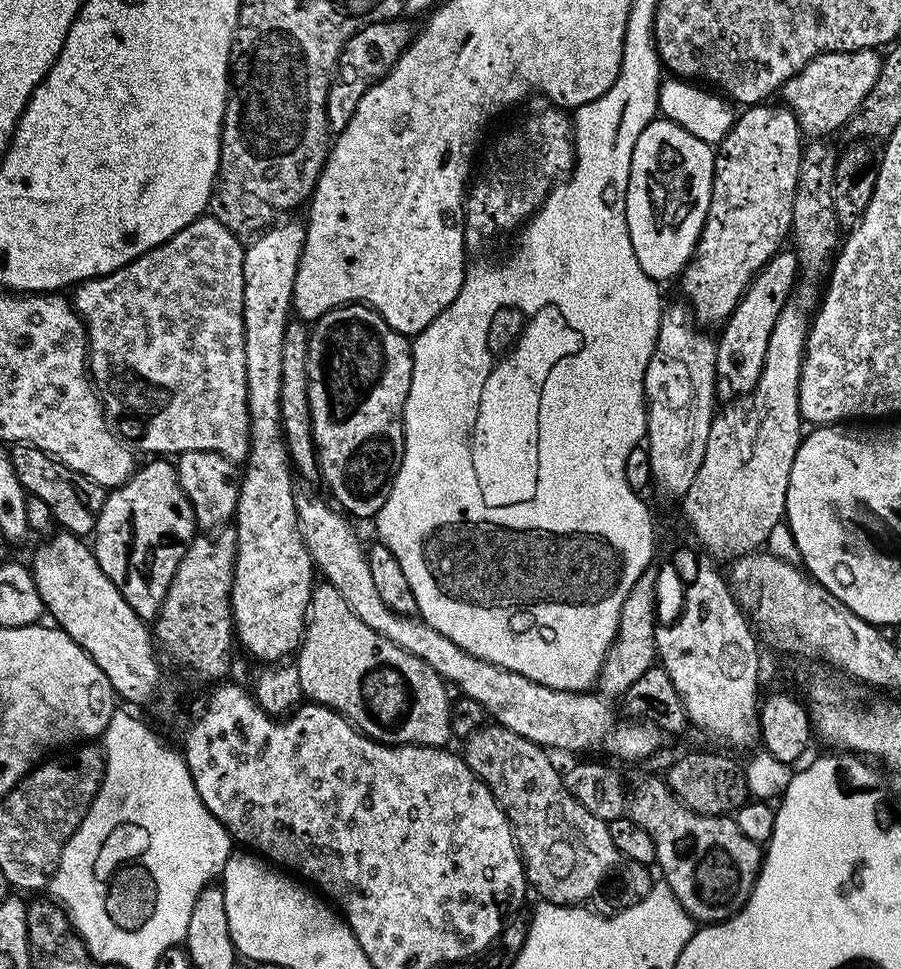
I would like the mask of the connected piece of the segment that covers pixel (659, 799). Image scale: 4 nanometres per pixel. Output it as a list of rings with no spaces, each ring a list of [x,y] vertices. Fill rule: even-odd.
[[[644,776],[632,788],[632,797],[629,795],[626,800],[627,815],[632,817],[634,822],[638,822],[638,826],[642,826],[642,830],[646,830],[646,834],[650,834],[650,838],[654,838],[654,850],[656,851],[656,864],[662,875],[663,883],[668,885],[669,890],[674,894],[674,898],[678,898],[678,902],[683,906],[693,918],[693,921],[699,922],[701,925],[718,924],[722,920],[729,920],[739,908],[748,900],[748,895],[752,892],[752,887],[757,876],[760,875],[760,862],[762,859],[762,848],[759,843],[750,838],[746,838],[746,834],[742,834],[742,830],[738,830],[735,819],[731,815],[726,816],[707,816],[706,814],[698,814],[694,810],[690,810],[681,800],[676,797],[673,792],[668,789],[667,783],[663,779],[660,780],[656,776]]]

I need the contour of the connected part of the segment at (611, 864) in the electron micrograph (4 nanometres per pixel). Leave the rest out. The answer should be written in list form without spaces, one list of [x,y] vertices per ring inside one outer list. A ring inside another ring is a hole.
[[[486,724],[483,728],[479,728],[474,734],[468,736],[463,744],[465,744],[464,749],[462,749],[464,761],[470,766],[471,772],[488,787],[490,794],[494,794],[498,806],[506,814],[506,818],[510,822],[512,833],[516,839],[516,848],[520,851],[520,859],[524,861],[524,874],[527,883],[530,885],[531,891],[533,888],[540,895],[539,899],[541,901],[565,906],[587,906],[589,909],[595,910],[600,914],[615,914],[625,908],[629,908],[631,904],[644,897],[646,891],[644,879],[647,878],[649,869],[645,865],[626,858],[626,854],[622,854],[622,850],[618,850],[618,846],[614,846],[614,841],[610,839],[608,821],[602,818],[594,818],[594,814],[590,814],[590,810],[586,810],[586,806],[582,806],[582,802],[578,802],[572,797],[570,790],[566,790],[561,769],[558,770],[554,766],[550,758],[551,753],[547,749],[497,724]]]

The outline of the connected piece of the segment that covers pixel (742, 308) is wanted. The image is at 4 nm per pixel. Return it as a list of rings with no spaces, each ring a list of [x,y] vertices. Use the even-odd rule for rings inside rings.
[[[781,250],[769,258],[766,266],[756,271],[756,277],[744,289],[738,306],[734,306],[734,310],[723,323],[724,333],[718,336],[716,345],[716,391],[721,401],[731,402],[747,396],[758,382],[762,374],[762,366],[766,362],[766,346],[770,346],[770,334],[774,334],[774,322],[778,322],[778,314],[782,314],[782,306],[786,306],[788,299],[797,291],[796,279],[801,279],[801,276],[800,263],[795,251]]]

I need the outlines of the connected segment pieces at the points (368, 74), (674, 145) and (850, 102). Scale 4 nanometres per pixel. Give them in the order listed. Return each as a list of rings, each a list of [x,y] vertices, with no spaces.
[[[404,18],[394,20],[376,20],[359,28],[346,42],[336,63],[336,70],[332,77],[332,85],[328,88],[326,98],[326,118],[329,133],[338,134],[346,130],[350,118],[358,110],[358,102],[370,86],[374,86],[382,78],[390,74],[390,70],[398,62],[398,58],[408,49],[414,39],[414,28],[408,25]]]
[[[657,118],[649,122],[646,130],[642,130],[642,134],[638,134],[638,142],[634,142],[634,154],[630,158],[630,182],[626,190],[626,226],[630,230],[630,242],[634,242],[634,255],[638,258],[638,266],[642,266],[642,270],[646,270],[650,279],[657,282],[675,281],[688,265],[688,261],[692,259],[698,238],[702,234],[702,226],[706,222],[706,214],[710,210],[710,194],[714,186],[715,165],[716,153],[713,145],[705,142],[701,136],[690,134],[690,130],[678,126],[675,120]]]
[[[863,48],[857,52],[821,52],[782,89],[783,103],[796,116],[800,131],[808,138],[824,138],[835,128],[843,129],[862,106],[866,94],[874,90],[882,56],[879,51]]]

